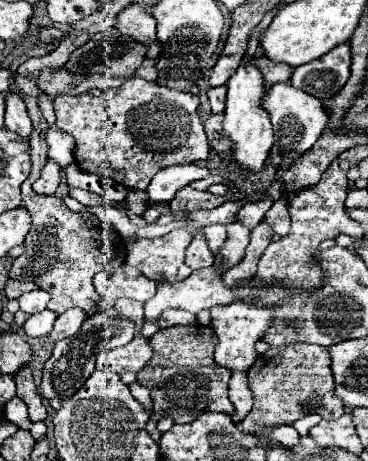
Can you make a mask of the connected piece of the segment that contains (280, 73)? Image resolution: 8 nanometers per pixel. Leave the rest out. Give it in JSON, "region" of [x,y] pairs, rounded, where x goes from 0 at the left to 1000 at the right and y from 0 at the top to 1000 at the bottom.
{"region":[[[682,82],[682,100],[677,100],[677,126],[688,126],[688,134],[693,134],[693,143],[709,152],[709,161],[715,161],[715,178],[726,182],[726,187],[736,187],[736,182],[753,182],[753,178],[785,178],[785,169],[791,169],[791,148],[780,148],[780,139],[747,139],[747,134],[736,134],[736,130],[726,130],[720,121],[709,121],[704,117],[704,100],[698,100],[698,91],[688,91],[688,82]]]}

